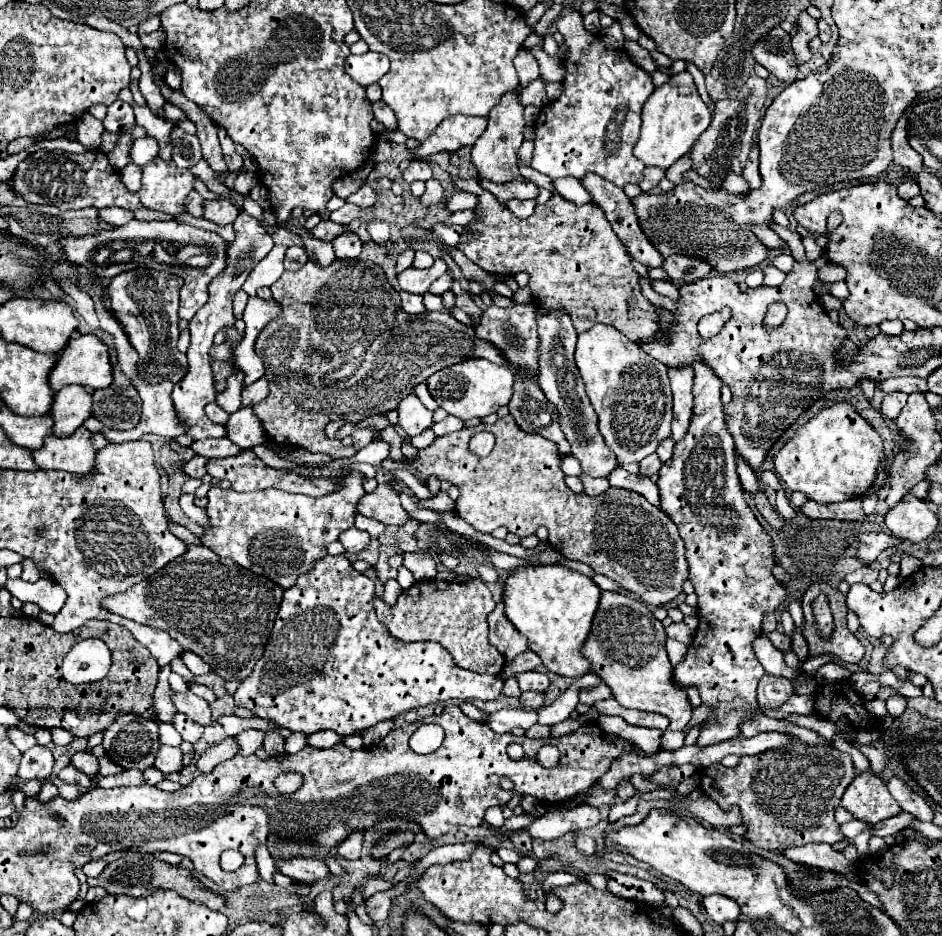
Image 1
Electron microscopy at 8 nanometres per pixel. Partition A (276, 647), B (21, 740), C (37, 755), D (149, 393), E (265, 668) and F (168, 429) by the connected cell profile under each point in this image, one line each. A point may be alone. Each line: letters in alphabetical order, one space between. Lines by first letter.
A E
B
C
D F

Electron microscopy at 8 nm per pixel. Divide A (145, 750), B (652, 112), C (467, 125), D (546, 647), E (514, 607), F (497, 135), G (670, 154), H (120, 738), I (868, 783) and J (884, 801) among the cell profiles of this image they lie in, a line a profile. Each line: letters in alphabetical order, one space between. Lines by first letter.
A H
B G
C
D E
F
I J

